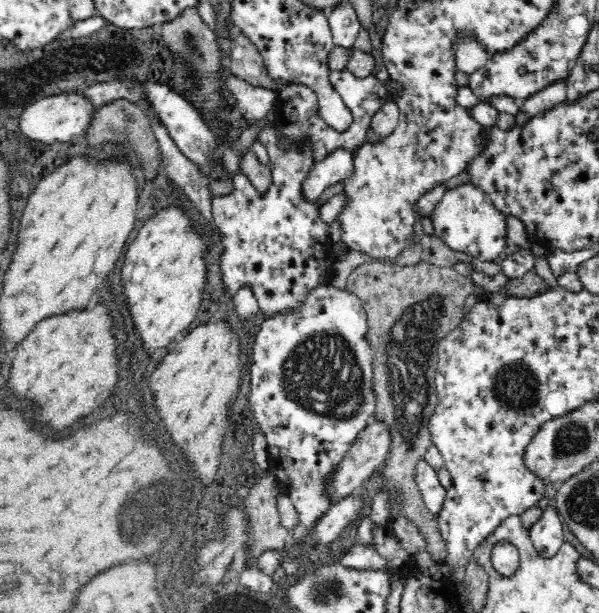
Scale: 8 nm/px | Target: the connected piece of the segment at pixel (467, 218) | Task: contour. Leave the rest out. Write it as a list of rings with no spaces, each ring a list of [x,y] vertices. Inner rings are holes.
[[[464,183],[448,189],[444,196],[429,210],[434,236],[440,238],[454,251],[462,251],[478,261],[499,261],[506,247],[507,216],[488,196],[482,186]]]

